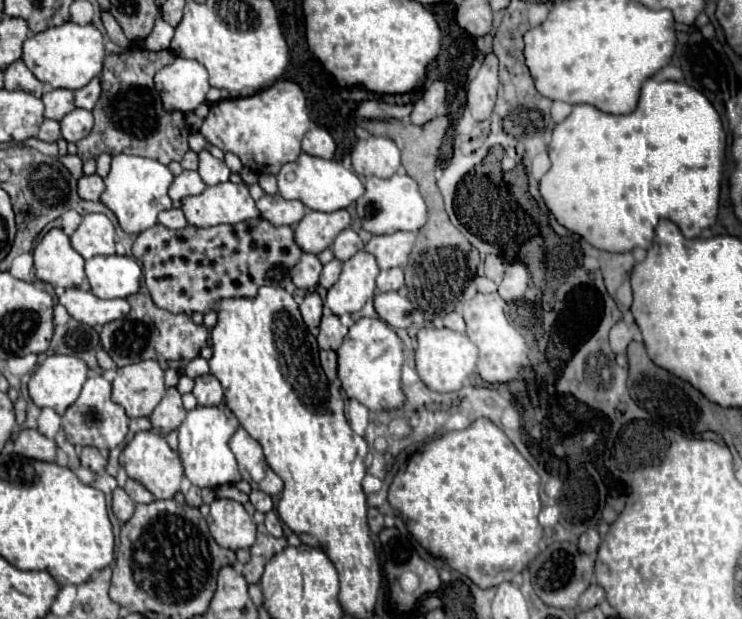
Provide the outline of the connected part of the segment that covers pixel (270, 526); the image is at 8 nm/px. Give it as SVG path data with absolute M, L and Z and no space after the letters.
M273 510L265 514L265 528L267 528L267 532L269 532L271 536L275 536L275 538L283 536L283 528L281 528L281 520L279 520L279 516L277 516L277 514L273 512Z

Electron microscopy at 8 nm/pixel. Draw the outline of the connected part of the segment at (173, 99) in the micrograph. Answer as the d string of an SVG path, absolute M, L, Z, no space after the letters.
M175 58L173 64L163 66L157 74L155 74L155 88L161 96L163 102L163 110L165 112L191 112L195 110L199 104L205 102L205 96L209 92L209 80L207 80L207 70L203 68L203 64L199 64L197 60L187 60L187 58Z

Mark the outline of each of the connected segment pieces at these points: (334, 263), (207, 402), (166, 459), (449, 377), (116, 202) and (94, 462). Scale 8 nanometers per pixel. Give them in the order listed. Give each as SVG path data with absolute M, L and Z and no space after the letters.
M331 260L329 264L323 266L323 270L321 270L321 278L319 278L319 284L321 284L323 288L331 288L331 286L337 282L339 274L341 274L341 262L339 262L339 260Z
M205 374L195 380L193 396L199 406L217 406L223 400L223 388L213 374Z
M147 430L147 432L137 432L135 438L123 448L121 456L119 456L119 464L123 466L123 470L127 472L127 476L131 480L141 482L157 500L167 500L173 498L179 492L179 482L183 478L183 466L181 460L177 456L177 452L173 452L165 438L161 438L157 432Z
M423 328L417 334L417 350L415 350L415 362L417 372L421 380L435 392L455 392L463 386L463 382L471 376L477 364L479 350L467 334L449 330L449 328Z
M117 154L113 156L111 170L105 178L105 192L101 194L101 202L117 216L119 226L127 234L139 234L157 224L157 214L161 210L171 208L171 198L167 194L173 182L173 174L167 166L159 164L151 158Z
M85 446L85 448L81 450L79 458L81 458L81 466L91 468L91 470L101 470L101 468L107 466L107 458L105 458L97 448Z

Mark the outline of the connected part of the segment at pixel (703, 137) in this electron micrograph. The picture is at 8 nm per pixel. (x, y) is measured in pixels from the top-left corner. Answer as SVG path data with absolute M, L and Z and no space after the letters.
M645 80L641 96L639 96L639 104L635 108L633 114L625 114L625 116L613 116L613 114L605 114L599 112L595 106L589 104L577 104L573 106L573 112L555 126L553 130L553 138L549 144L549 158L551 158L551 168L549 172L541 178L539 182L539 192L547 204L547 208L551 210L551 214L557 218L557 222L561 226L565 226L567 230L579 234L581 238L585 238L591 246L605 250L605 252L631 252L633 248L641 246L641 248L649 248L653 242L653 230L657 226L657 222L661 218L667 218L671 222L675 222L679 226L679 230L683 232L685 238L697 238L701 234L701 230L709 228L715 224L717 220L717 210L719 210L719 184L722 180L723 158L726 148L726 134L723 130L721 118L717 114L717 110L711 106L711 102L697 90L693 90L687 84L681 82L655 82L655 80Z

